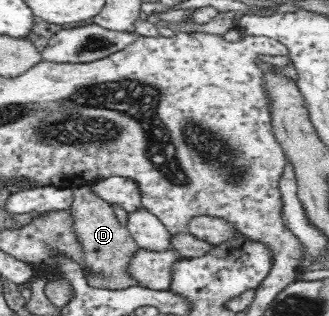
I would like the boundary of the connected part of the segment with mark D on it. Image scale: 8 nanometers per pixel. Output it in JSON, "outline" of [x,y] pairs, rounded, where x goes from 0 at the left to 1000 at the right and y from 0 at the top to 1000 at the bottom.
{"outline":[[[243,585],[219,598],[222,636],[213,655],[228,712],[228,734],[261,785],[261,813],[249,848],[277,848],[283,870],[264,870],[264,896],[292,911],[340,918],[380,915],[413,902],[383,867],[383,832],[422,785],[392,737],[386,715],[356,693],[337,649],[280,598],[280,585]]]}

